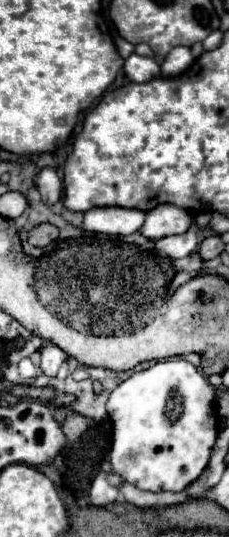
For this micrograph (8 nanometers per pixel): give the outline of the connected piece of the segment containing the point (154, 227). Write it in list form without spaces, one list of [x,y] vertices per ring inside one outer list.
[[[158,205],[146,213],[146,221],[142,225],[142,235],[150,241],[158,241],[170,235],[182,235],[194,223],[194,215],[182,207],[174,205]]]

